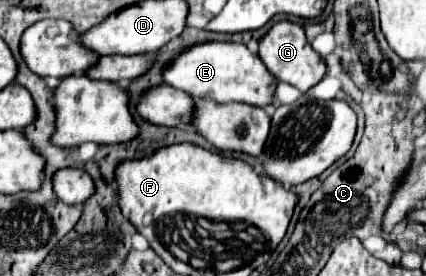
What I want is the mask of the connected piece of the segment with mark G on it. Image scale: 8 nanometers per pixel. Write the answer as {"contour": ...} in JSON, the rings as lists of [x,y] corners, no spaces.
{"contour":[[[278,21],[270,27],[270,31],[258,41],[260,45],[260,59],[264,61],[266,69],[270,69],[272,75],[278,77],[278,81],[286,81],[290,85],[294,85],[296,89],[300,89],[302,93],[306,93],[310,87],[314,87],[326,73],[326,65],[324,59],[308,45],[306,35],[302,25],[294,23],[294,21]]]}

